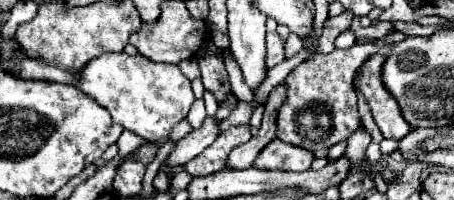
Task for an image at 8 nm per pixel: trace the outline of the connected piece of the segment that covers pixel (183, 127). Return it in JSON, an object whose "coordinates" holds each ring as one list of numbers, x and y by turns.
{"coordinates":[[183,120,183,122,179,122,177,126,173,126,173,130,169,132,169,138,167,138,167,142,177,142,177,140,185,138,185,136,187,136,191,130,193,130,193,128,191,128,191,124,189,124,187,120]]}

